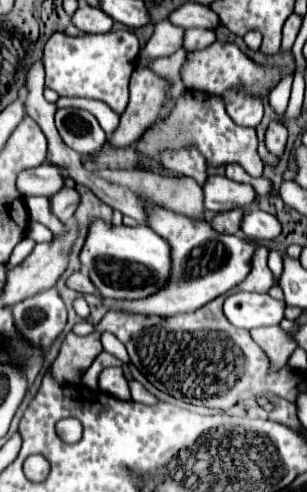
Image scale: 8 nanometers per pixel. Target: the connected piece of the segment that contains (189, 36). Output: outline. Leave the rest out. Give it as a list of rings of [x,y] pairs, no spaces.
[[[189,28],[185,30],[185,48],[187,50],[203,50],[215,42],[215,32],[207,28]]]

